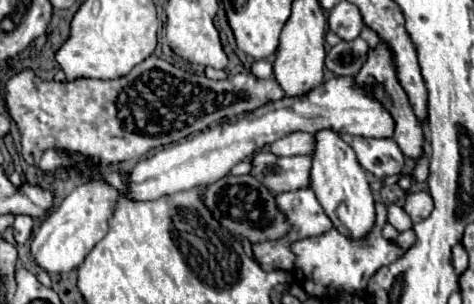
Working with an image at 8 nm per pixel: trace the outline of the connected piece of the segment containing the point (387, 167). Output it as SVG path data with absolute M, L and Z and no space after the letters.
M342 137L358 157L358 163L376 175L378 179L398 175L404 169L404 155L394 145L394 139L366 139L366 137Z

